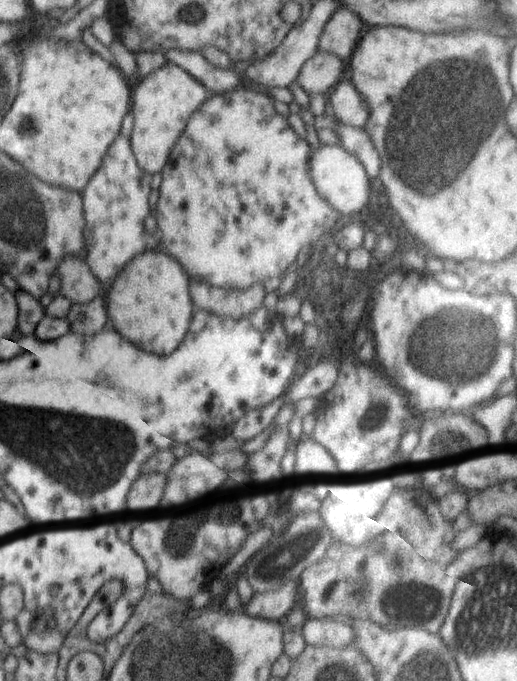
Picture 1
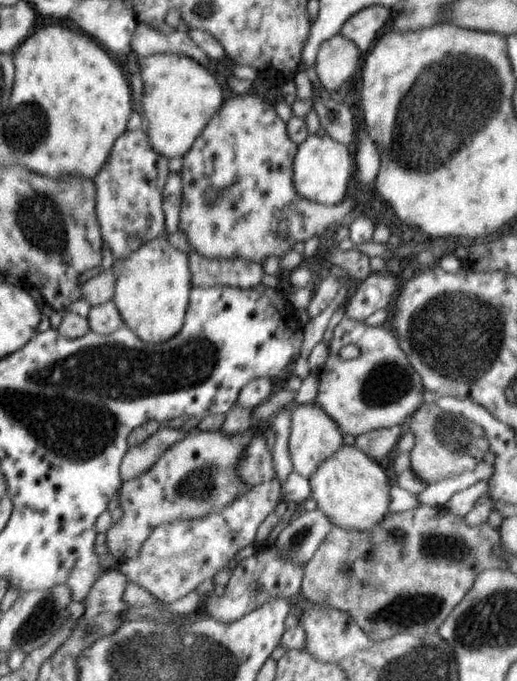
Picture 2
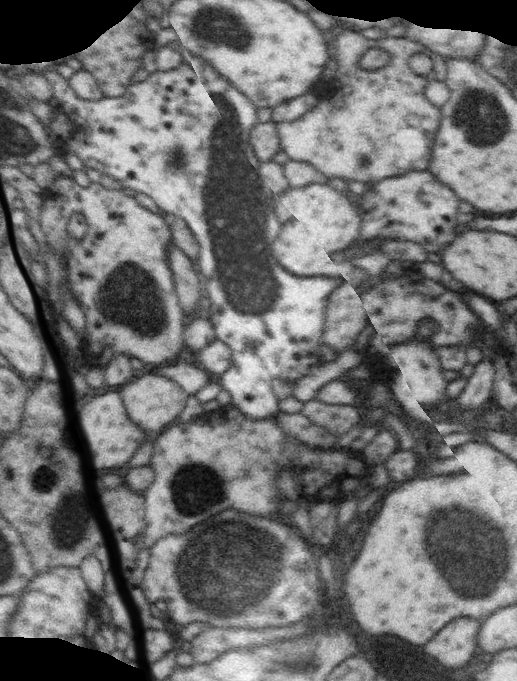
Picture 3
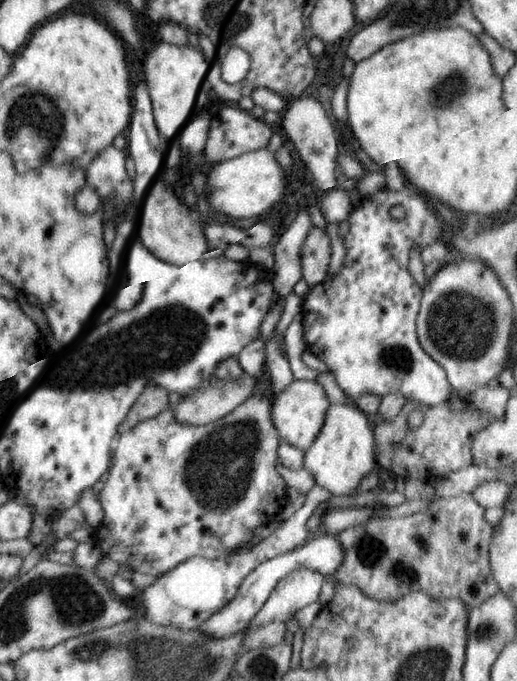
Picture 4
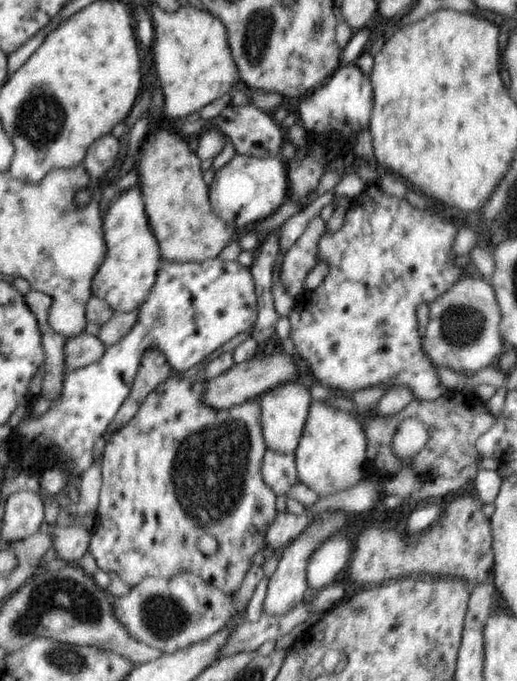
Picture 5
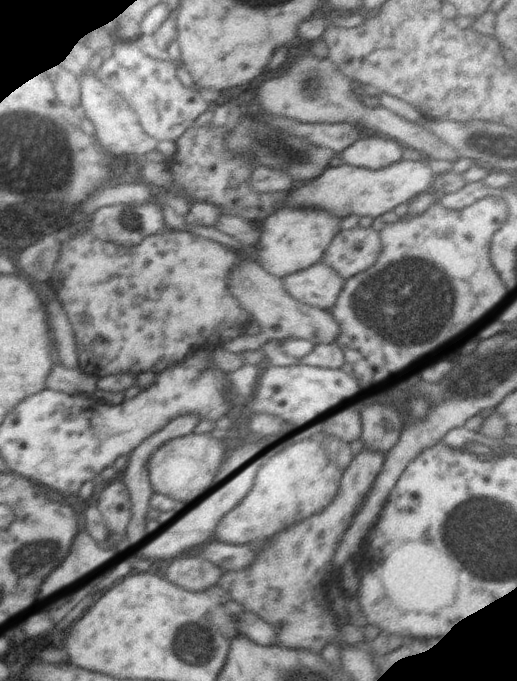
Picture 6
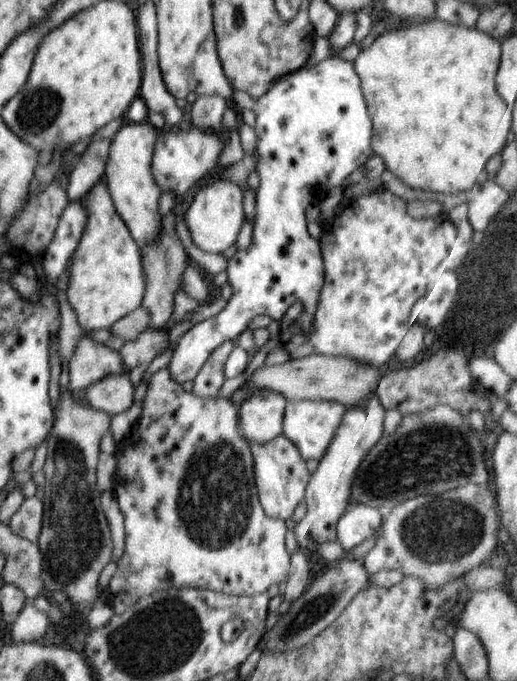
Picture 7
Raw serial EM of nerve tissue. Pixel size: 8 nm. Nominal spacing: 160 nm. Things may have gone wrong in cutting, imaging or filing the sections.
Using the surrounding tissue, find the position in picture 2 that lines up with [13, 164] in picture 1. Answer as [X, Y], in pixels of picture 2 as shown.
[20, 165]

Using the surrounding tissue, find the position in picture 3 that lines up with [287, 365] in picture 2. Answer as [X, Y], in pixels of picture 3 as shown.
[223, 385]

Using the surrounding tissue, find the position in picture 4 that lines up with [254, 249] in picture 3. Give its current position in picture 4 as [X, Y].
[141, 341]

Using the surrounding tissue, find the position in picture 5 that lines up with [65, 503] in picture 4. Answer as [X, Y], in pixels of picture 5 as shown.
[64, 501]

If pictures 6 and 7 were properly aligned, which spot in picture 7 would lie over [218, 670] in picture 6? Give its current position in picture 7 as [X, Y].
[12, 128]

